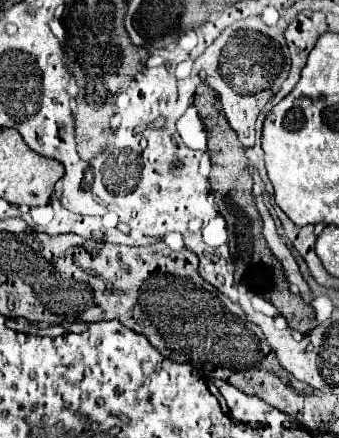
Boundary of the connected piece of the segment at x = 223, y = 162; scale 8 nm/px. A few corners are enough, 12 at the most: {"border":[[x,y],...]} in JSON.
{"border":[[199,85],[211,193],[235,279],[291,329],[317,327],[261,235],[253,179],[217,93]]}

